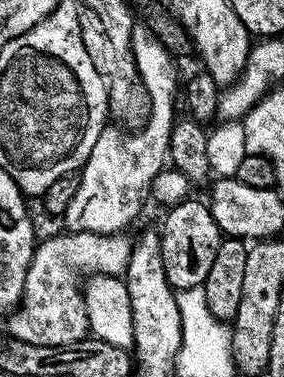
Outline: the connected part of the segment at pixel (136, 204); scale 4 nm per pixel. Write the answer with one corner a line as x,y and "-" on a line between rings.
137,25
133,28
133,60
137,70
141,73
141,80
151,97
151,113
144,127
140,129
125,130
117,125
106,126
105,131
95,141
95,149
91,149
91,157
87,157
85,166
79,172
78,188
71,198
70,204
63,216
63,223
69,231
82,231
96,235
122,234
137,219
145,199
150,194
150,187
155,176
166,166
169,158
169,138
175,122
173,115
173,101
178,100
179,79
177,83
177,67
174,56
160,43
156,37
149,33
149,28

